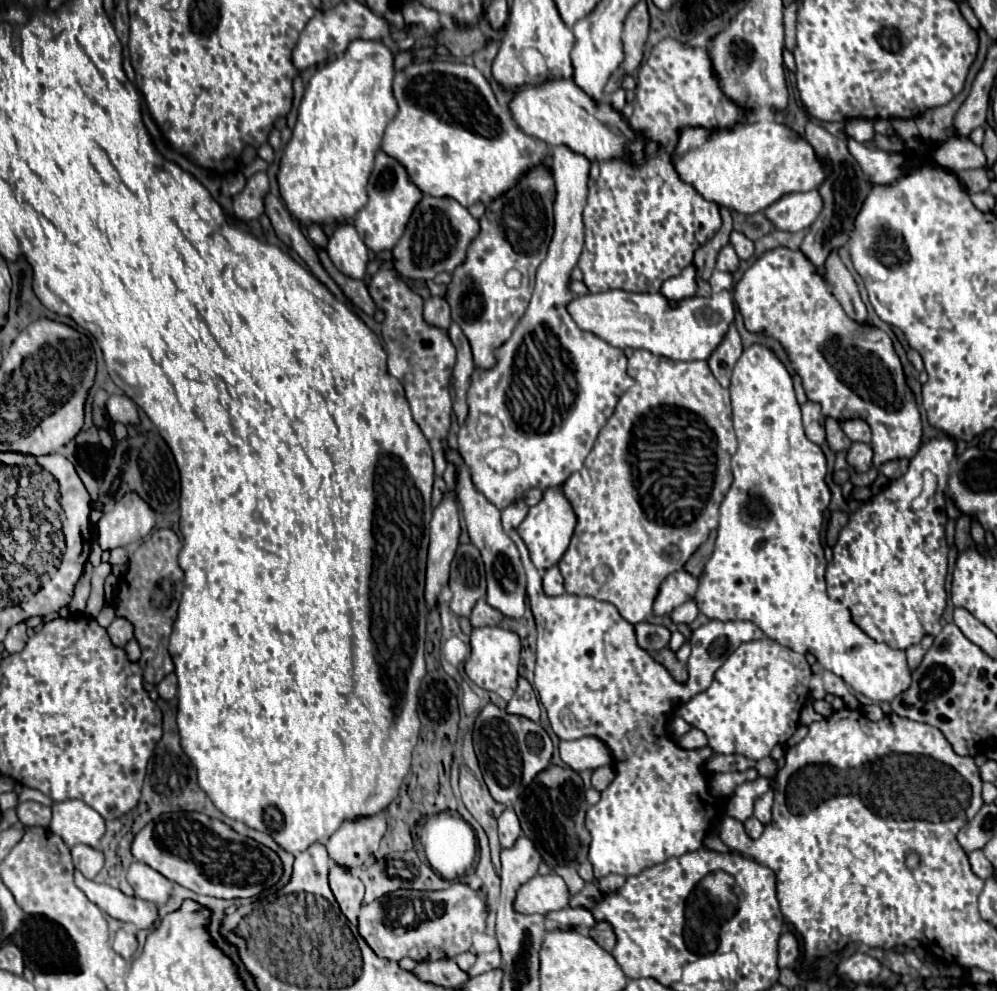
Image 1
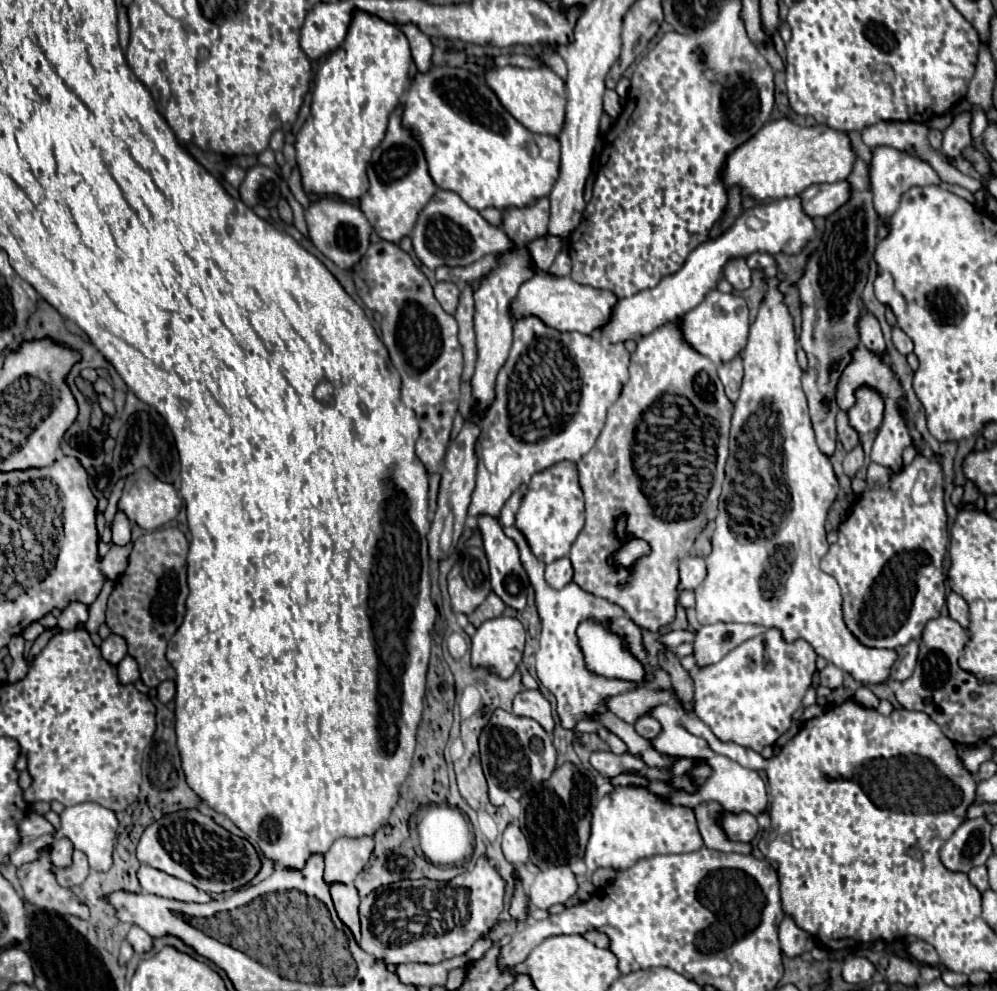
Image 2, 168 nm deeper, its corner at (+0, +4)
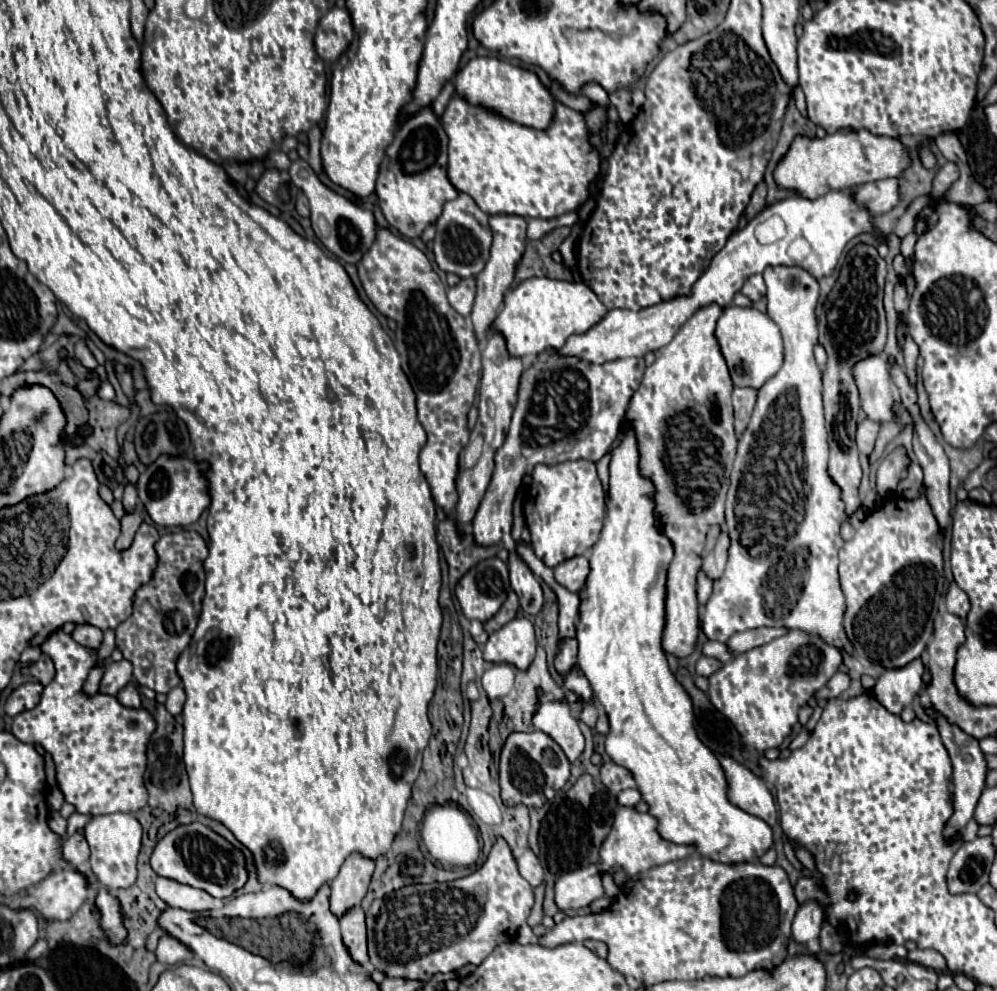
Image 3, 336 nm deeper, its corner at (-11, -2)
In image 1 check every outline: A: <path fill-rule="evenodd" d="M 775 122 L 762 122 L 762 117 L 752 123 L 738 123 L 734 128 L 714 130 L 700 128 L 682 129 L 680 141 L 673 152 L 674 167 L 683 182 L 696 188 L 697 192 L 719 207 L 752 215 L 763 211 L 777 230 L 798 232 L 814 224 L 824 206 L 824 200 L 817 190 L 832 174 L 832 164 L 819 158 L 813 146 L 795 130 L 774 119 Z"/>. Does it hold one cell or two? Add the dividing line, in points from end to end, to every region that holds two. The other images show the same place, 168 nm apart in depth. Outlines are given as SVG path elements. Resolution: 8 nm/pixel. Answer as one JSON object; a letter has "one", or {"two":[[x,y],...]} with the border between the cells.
{"A":{"two":[[816,189],[786,193],[762,210]]}}

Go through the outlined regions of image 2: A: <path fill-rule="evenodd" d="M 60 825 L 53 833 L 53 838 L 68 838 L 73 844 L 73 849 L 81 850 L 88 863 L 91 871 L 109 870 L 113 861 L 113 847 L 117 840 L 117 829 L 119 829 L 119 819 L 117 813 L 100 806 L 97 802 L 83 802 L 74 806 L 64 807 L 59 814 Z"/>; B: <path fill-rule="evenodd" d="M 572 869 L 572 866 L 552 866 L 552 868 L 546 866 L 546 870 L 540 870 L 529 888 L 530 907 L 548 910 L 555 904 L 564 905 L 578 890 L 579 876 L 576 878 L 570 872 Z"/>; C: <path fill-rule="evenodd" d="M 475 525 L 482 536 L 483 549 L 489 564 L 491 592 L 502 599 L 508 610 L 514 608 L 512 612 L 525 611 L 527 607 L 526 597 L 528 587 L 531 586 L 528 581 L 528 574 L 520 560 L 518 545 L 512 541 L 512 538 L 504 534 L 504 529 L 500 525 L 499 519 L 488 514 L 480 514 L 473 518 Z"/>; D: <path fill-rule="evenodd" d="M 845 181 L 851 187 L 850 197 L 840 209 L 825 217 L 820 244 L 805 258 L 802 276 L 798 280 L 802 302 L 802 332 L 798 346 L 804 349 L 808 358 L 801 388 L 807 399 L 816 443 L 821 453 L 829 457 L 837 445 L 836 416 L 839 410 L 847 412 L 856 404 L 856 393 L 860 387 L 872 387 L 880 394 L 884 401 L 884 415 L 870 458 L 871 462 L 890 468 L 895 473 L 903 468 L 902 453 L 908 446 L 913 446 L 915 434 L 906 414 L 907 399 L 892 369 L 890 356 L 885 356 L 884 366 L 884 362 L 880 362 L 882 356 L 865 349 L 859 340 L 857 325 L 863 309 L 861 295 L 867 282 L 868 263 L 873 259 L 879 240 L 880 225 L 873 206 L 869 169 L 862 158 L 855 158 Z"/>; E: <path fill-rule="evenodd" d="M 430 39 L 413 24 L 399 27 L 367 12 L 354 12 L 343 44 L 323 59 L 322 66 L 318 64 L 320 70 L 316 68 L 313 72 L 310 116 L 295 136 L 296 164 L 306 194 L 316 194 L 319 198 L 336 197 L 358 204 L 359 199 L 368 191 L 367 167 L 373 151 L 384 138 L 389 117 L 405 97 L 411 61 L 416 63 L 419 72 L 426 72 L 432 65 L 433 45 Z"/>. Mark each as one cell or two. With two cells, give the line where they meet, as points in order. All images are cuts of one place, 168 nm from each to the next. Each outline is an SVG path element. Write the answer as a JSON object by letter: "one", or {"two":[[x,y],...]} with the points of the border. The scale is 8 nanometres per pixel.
{"A":"one","B":"one","C":"one","D":{"two":[[860,345],[850,353],[850,361],[843,368],[835,383],[835,403],[839,409]]},"E":{"two":[[401,27],[408,43],[413,59]]}}

